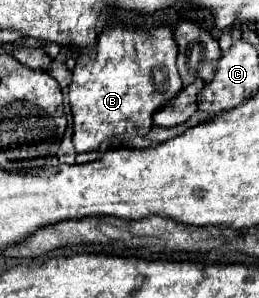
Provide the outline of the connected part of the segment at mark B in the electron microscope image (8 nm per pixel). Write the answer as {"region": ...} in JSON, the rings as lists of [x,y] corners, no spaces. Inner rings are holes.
{"region":[[[109,21],[97,39],[95,55],[83,53],[77,57],[73,81],[69,85],[69,103],[75,119],[73,145],[79,153],[93,151],[103,139],[147,135],[153,113],[181,91],[181,77],[177,73],[177,41],[171,27],[161,29],[133,29],[123,21]],[[131,43],[135,43],[137,59],[131,61]]]}

